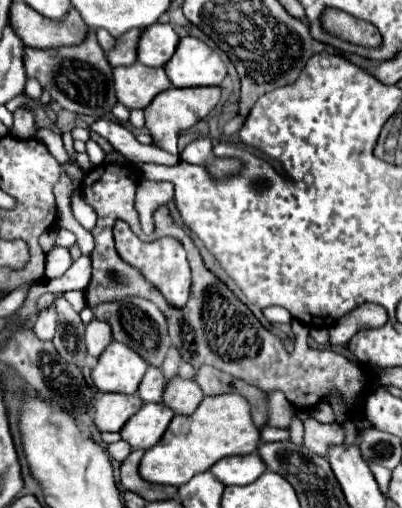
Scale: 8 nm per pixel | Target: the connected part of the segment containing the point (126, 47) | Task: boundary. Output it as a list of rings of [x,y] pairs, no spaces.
[[[140,28],[136,30],[130,30],[126,34],[122,34],[114,48],[106,52],[106,58],[110,60],[110,66],[128,66],[128,64],[134,64],[136,62],[136,42],[138,42],[138,36],[140,36]]]

